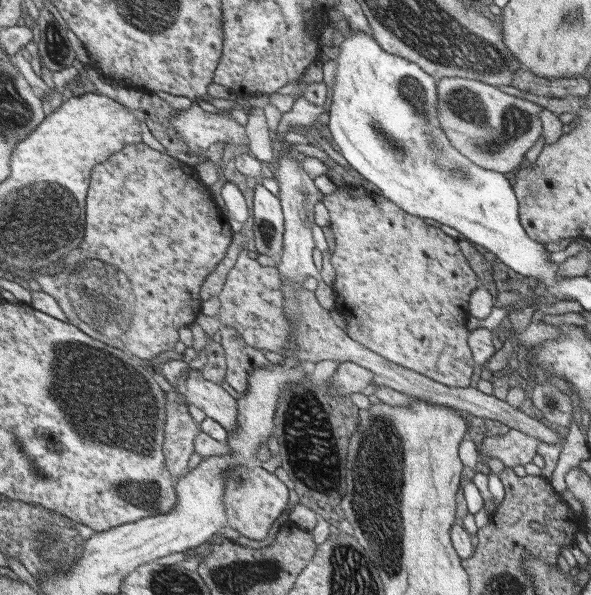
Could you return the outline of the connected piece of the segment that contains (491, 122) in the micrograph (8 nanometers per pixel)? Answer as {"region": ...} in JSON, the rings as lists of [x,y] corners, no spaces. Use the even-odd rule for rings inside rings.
{"region":[[[460,77],[439,78],[437,84],[437,109],[442,109],[442,129],[446,135],[455,135],[454,149],[457,149],[464,157],[469,158],[474,164],[484,169],[498,170],[498,173],[506,173],[519,165],[525,164],[525,153],[534,145],[541,135],[541,123],[538,113],[541,107],[506,95],[497,86],[488,85],[486,82],[476,81]]]}

